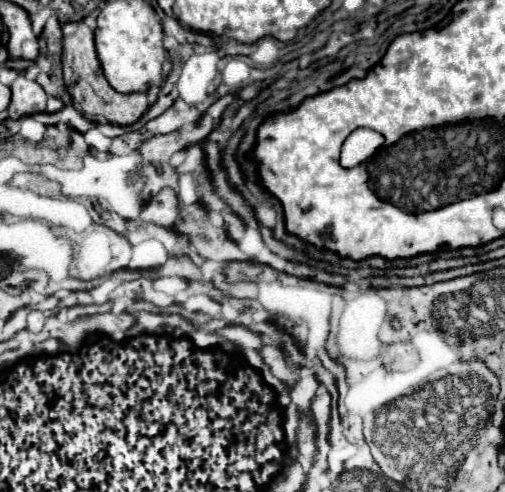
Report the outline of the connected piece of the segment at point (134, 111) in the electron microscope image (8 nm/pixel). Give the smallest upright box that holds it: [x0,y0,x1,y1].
[63,23,149,125]

